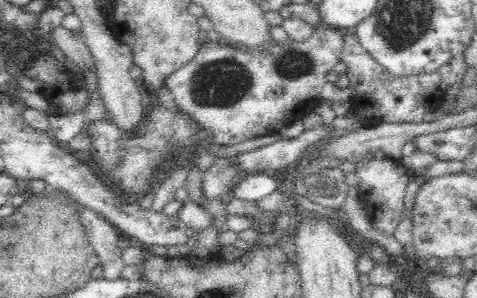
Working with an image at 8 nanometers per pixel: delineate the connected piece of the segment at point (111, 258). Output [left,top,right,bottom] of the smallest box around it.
[82,209,125,280]

